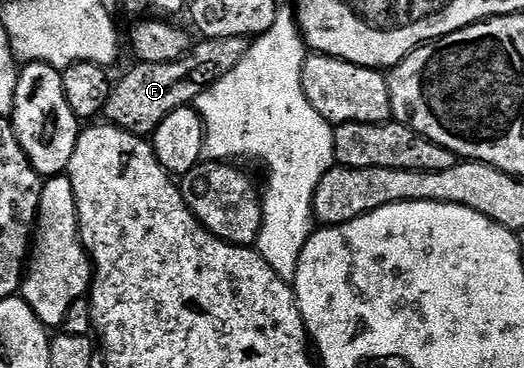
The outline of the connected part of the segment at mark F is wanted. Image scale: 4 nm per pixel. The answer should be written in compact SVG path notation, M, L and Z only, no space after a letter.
M228 36L202 40L199 43L199 46L197 43L190 53L172 64L134 64L119 82L117 79L113 83L104 111L105 121L133 134L153 135L154 129L160 124L160 120L164 120L164 116L168 116L168 112L197 103L198 97L213 82L232 72L232 68L236 68L236 64L246 55L251 39Z

